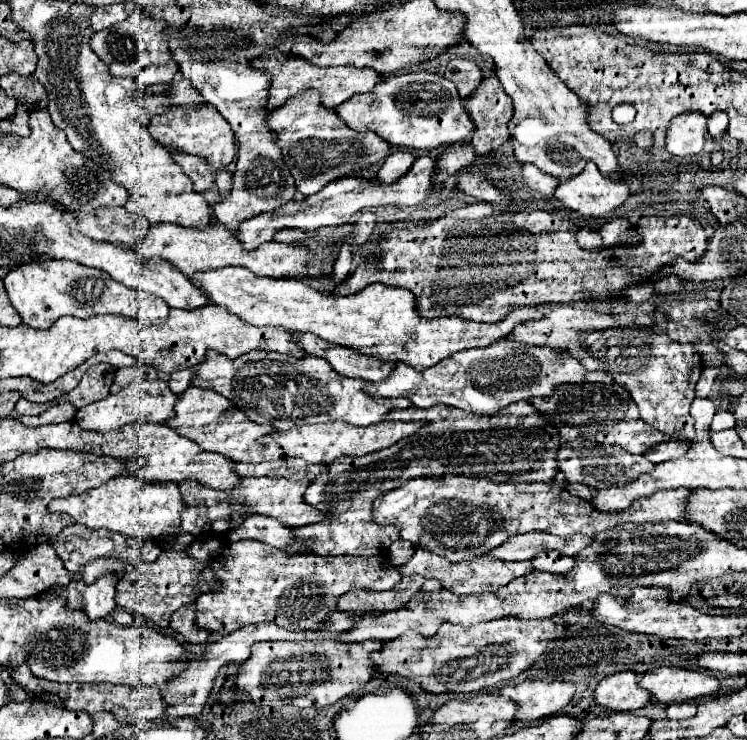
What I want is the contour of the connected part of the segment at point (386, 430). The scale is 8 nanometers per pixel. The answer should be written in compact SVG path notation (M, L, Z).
M328 422L328 424L312 424L312 426L294 426L286 432L274 432L274 440L282 446L286 456L302 458L310 464L328 464L340 456L364 456L378 452L380 448L388 448L396 444L400 438L408 438L414 434L424 422L378 422L372 426L352 426L346 422Z

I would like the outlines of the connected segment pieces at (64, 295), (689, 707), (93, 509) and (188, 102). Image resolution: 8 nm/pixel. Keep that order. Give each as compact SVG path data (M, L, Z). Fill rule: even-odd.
M48 260L44 264L22 264L4 278L10 304L18 310L22 324L46 330L62 316L88 318L96 314L122 314L140 322L160 324L168 318L168 304L162 298L150 296L142 290L124 288L98 268L84 266L72 260Z
M680 702L680 704L670 704L666 706L666 716L672 720L686 720L696 714L696 704L694 702Z
M116 476L98 488L86 490L82 494L70 494L48 504L50 512L66 512L78 524L92 530L106 528L112 532L128 534L134 538L158 538L168 526L180 524L180 510L184 502L176 482L146 482L138 476Z
M180 78L178 82L174 82L170 108L174 108L174 106L198 106L198 104L204 104L204 100L202 100L200 94L188 84L186 78Z

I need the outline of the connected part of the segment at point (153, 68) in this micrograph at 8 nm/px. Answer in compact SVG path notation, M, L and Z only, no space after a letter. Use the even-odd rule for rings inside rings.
M136 10L124 22L118 22L108 30L94 32L88 44L100 56L100 60L104 60L108 64L108 68L114 76L136 78L136 76L148 74L150 82L164 82L164 80L172 82L178 72L178 66L172 60L172 56L168 54L168 44L164 42L162 28L164 28L164 22L152 20L142 10Z

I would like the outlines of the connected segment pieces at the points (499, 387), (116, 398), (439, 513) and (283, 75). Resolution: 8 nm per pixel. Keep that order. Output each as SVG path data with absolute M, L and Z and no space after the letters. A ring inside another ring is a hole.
M500 340L492 346L486 348L474 348L474 350L464 350L452 354L452 358L444 358L444 362L438 362L432 366L432 370L416 372L412 366L400 362L392 376L380 384L368 384L368 392L384 398L398 398L404 396L412 400L414 406L418 408L430 408L436 404L446 404L446 406L456 406L460 410L468 410L474 414L496 414L500 408L510 404L510 392L512 390L522 390L522 398L532 398L532 396L550 396L558 386L562 384L584 384L584 383L602 383L612 386L615 382L612 377L605 372L588 372L578 358L574 358L566 350L552 350L548 346L528 346L522 342L514 340Z
M142 380L136 384L130 384L128 388L120 390L118 394L110 394L104 400L98 400L98 402L92 402L92 404L80 408L76 412L76 422L84 430L100 430L100 432L116 430L130 422L166 424L166 420L174 418L174 402L176 402L176 394L170 392L170 388L166 386L164 380L154 380L154 382Z
M444 474L442 480L432 478L414 478L406 482L404 486L390 490L388 494L374 500L374 518L380 524L394 524L400 526L400 536L408 542L412 542L416 548L430 550L438 556L444 556L450 562L462 562L472 560L478 556L488 554L496 546L504 544L512 534L524 534L524 532L550 532L558 534L562 538L584 534L584 536L596 536L598 532L604 532L606 528L614 528L624 522L644 524L644 522L678 522L686 518L686 508L692 490L690 488L678 488L678 490L658 490L652 498L640 498L636 506L630 506L620 512L600 512L596 510L588 500L574 496L568 488L566 480L554 480L550 484L494 484L486 478L468 478L458 474Z
M274 50L270 54L270 58L262 60L252 60L252 66L256 68L262 68L266 72L272 74L272 86L270 86L270 96L268 96L268 110L272 108L278 108L282 106L286 100L290 100L294 94L298 92L304 92L308 88L316 88L320 90L322 94L322 106L326 108L338 108L342 102L346 102L348 98L352 98L354 94L360 94L360 92L372 92L376 88L378 82L382 82L382 76L364 66L364 68L358 68L354 64L346 64L346 66L330 66L330 68L322 68L318 64L312 64L308 62L306 58L302 56L288 56L288 54L280 54L280 50Z

